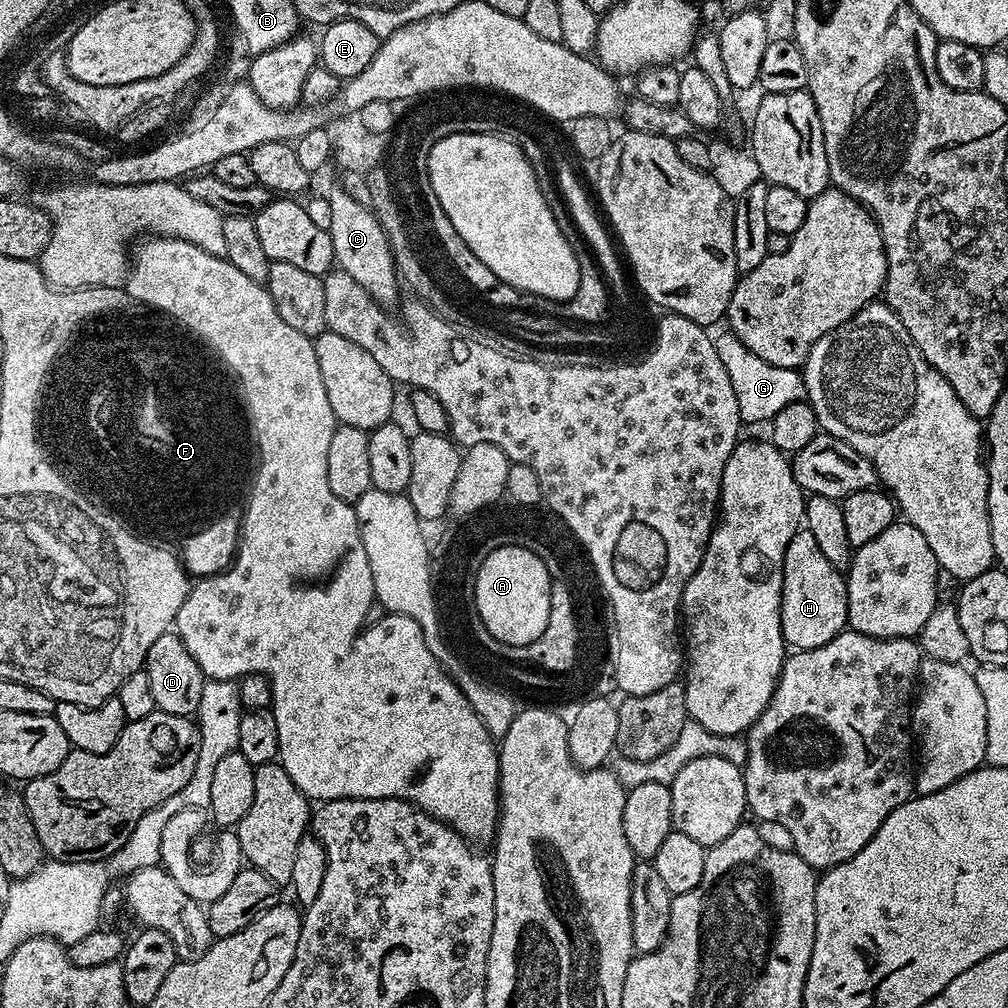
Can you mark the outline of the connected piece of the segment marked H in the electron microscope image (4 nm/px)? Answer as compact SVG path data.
M801 530L790 538L784 555L782 578L782 634L789 649L826 646L839 632L848 628L848 582L841 569L830 566L814 534Z

